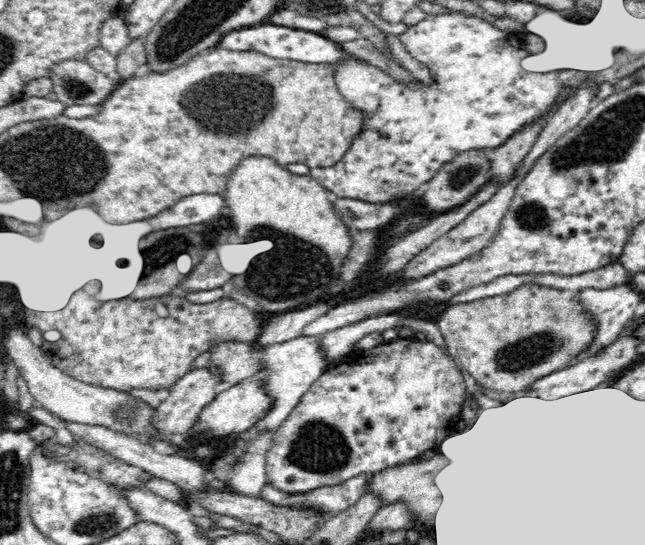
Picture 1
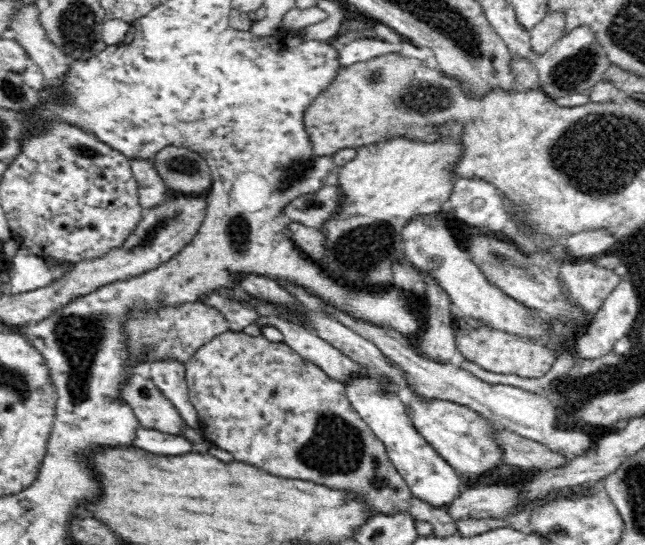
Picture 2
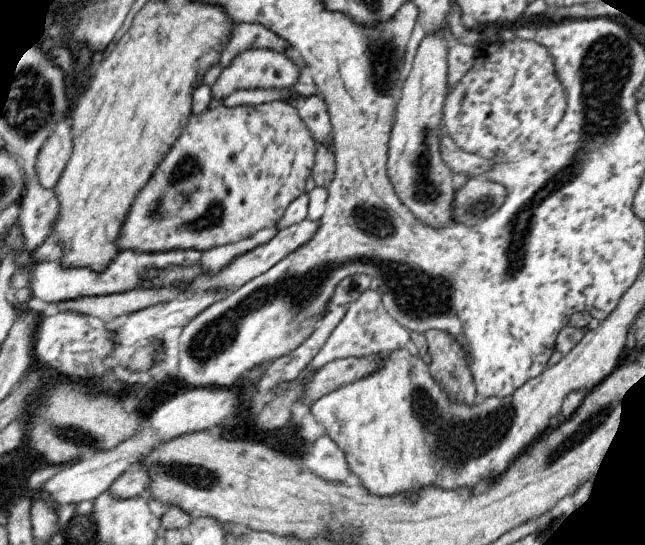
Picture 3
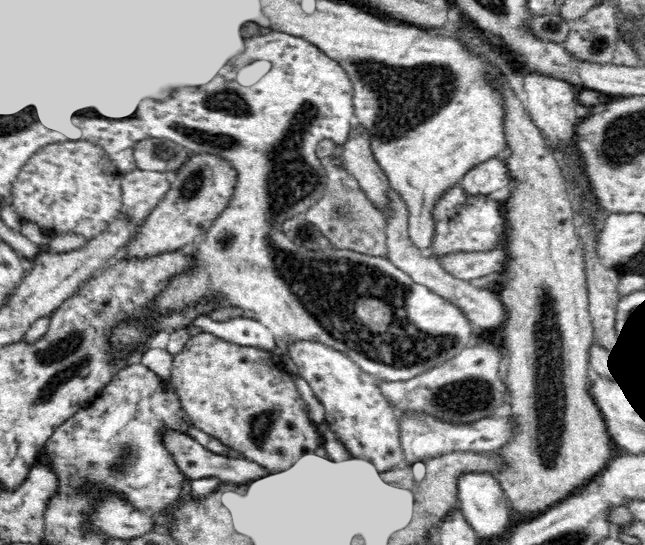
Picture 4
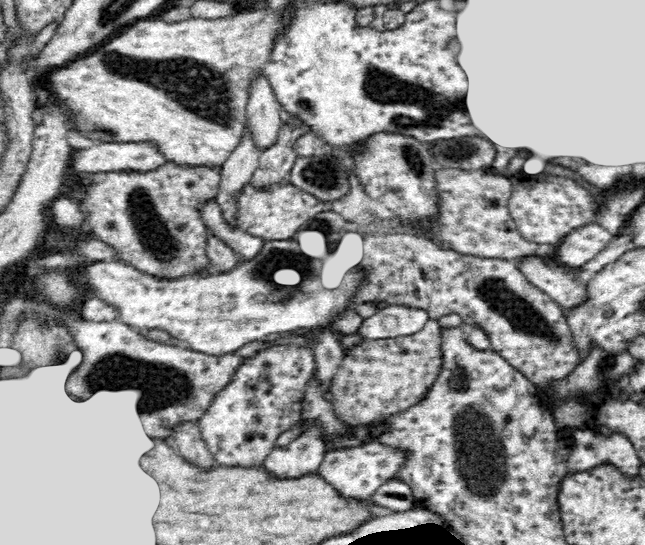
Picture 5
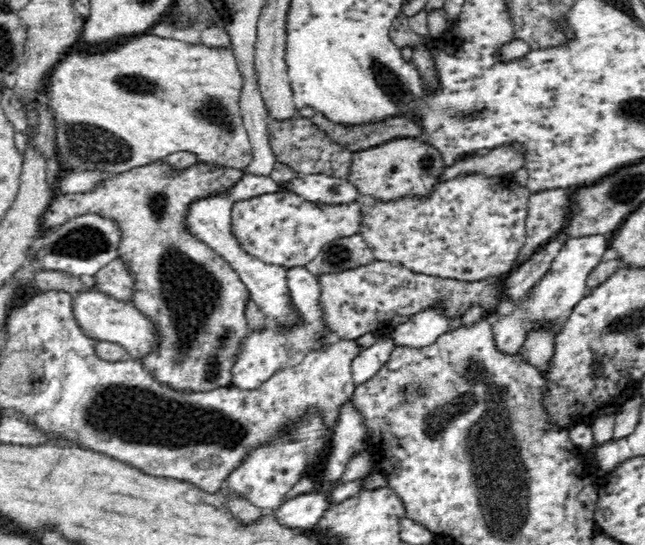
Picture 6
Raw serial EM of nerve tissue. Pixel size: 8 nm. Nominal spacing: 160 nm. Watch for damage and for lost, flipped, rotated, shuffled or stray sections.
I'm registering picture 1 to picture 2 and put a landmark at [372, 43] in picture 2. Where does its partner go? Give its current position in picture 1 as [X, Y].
[265, 42]

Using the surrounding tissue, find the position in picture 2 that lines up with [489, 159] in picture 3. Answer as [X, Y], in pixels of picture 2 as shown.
[137, 180]

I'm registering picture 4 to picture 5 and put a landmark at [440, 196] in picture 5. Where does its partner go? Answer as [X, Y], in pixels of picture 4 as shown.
[187, 196]

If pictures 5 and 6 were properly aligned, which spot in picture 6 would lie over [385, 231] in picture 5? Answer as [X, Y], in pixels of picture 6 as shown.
[407, 256]

